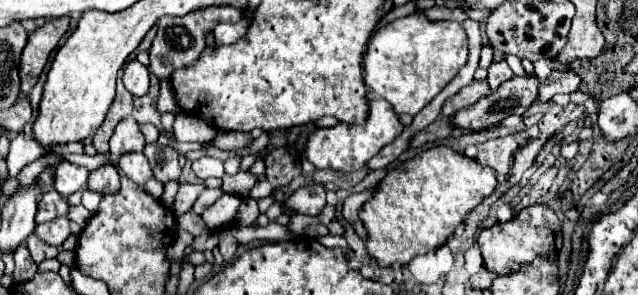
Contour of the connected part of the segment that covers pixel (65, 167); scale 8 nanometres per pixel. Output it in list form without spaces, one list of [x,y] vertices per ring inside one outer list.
[[[63,161],[59,165],[59,173],[55,173],[55,191],[63,193],[63,197],[83,191],[87,187],[87,179],[89,179],[89,171],[81,165]]]

